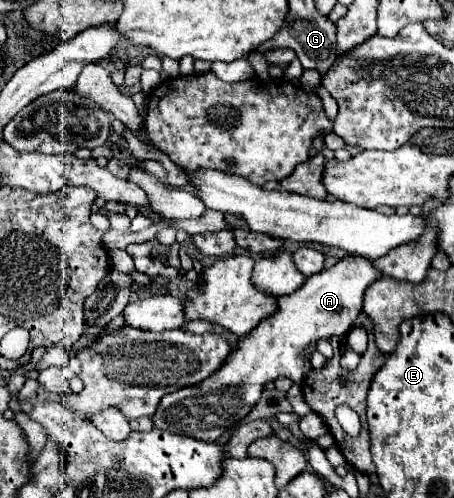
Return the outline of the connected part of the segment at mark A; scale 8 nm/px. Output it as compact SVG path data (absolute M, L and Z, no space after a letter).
M348 255L334 267L308 277L294 293L278 297L276 313L260 321L252 333L238 339L222 369L200 381L200 385L190 385L188 389L162 397L158 411L152 417L154 427L200 441L216 441L224 431L234 427L252 411L268 381L288 377L300 385L312 371L308 347L320 339L346 335L362 311L362 295L366 287L378 277L380 273L376 273L372 261Z

